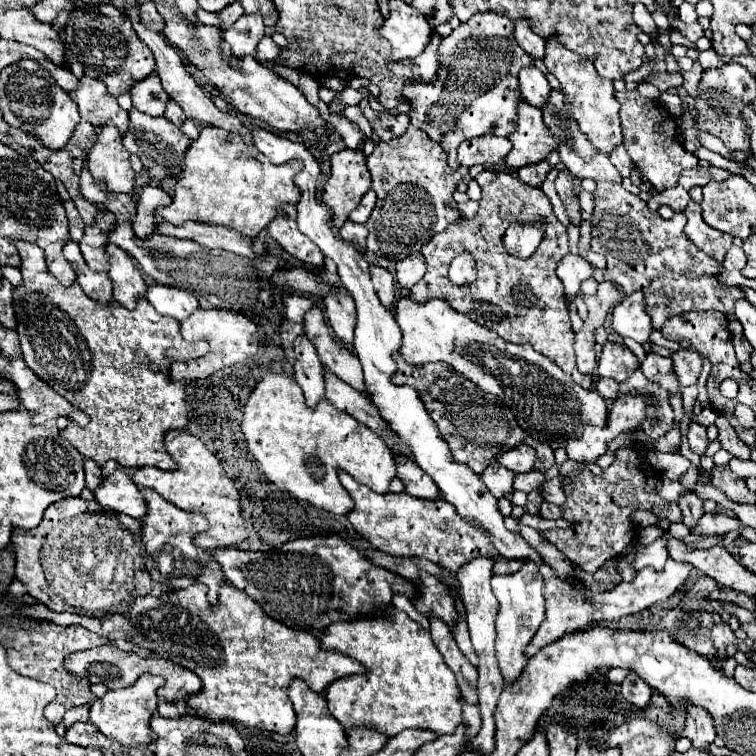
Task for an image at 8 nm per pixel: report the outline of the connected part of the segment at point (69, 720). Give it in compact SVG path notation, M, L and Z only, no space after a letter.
M81 705L81 707L69 709L69 711L65 713L65 719L63 719L65 727L71 727L71 725L77 723L77 721L89 721L89 705Z

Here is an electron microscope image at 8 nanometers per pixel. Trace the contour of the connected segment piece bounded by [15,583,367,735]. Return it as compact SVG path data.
M191 585L187 589L169 593L171 601L163 597L139 597L133 601L131 609L119 617L119 615L105 615L105 617L81 617L75 613L55 613L41 603L18 607L15 613L29 615L36 619L55 621L59 625L81 625L101 637L107 637L111 643L117 639L137 643L139 647L149 649L155 657L171 659L177 665L183 665L185 669L191 669L193 673L199 675L203 681L201 693L195 697L187 699L187 705L191 711L203 719L209 721L231 721L231 723L241 723L245 727L255 727L255 729L267 729L275 731L279 735L289 735L296 725L296 714L289 697L287 697L287 687L293 679L303 679L309 689L315 693L323 693L329 683L347 677L347 675L357 675L357 673L367 673L367 669L361 667L359 661L351 657L343 657L341 653L331 653L321 649L319 639L309 635L307 631L295 631L291 627L285 627L283 623L271 619L265 615L265 611L251 601L249 595L243 591L223 585L219 591L219 601L217 605L211 605L207 601L207 587L205 585Z

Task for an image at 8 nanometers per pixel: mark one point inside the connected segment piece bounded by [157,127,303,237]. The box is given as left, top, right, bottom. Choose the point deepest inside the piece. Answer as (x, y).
(225, 182)

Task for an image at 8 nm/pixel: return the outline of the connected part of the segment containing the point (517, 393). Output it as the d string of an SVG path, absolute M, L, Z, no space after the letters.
M409 297L399 299L395 319L403 331L401 355L405 361L409 361L411 365L425 365L429 361L447 363L451 369L455 369L457 373L463 373L463 377L479 385L481 391L499 397L513 411L519 427L527 435L535 437L537 441L543 441L547 445L569 441L569 437L577 437L583 433L585 423L595 427L601 427L607 423L609 407L599 393L595 393L593 389L583 389L581 385L573 383L549 357L537 353L529 343L517 345L517 343L503 341L495 331L479 325L477 321L471 321L469 317L463 317L461 313L455 313L441 299L427 301L427 305L415 305L415 301L411 301Z

